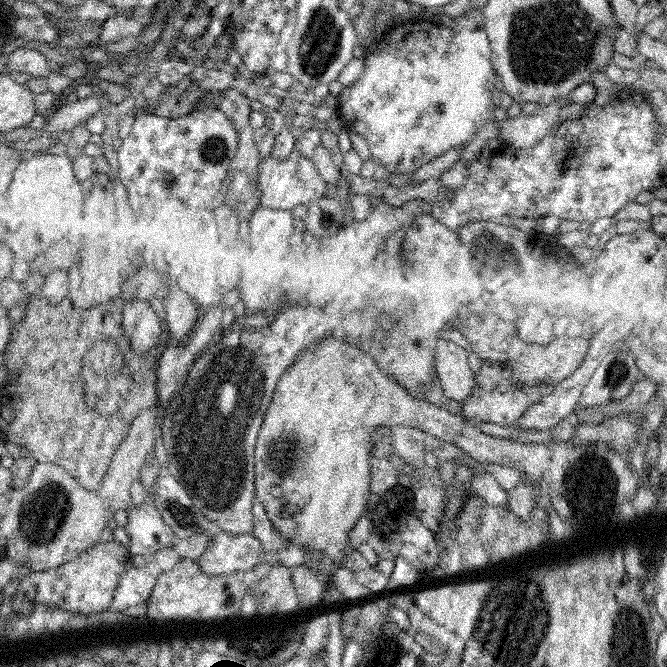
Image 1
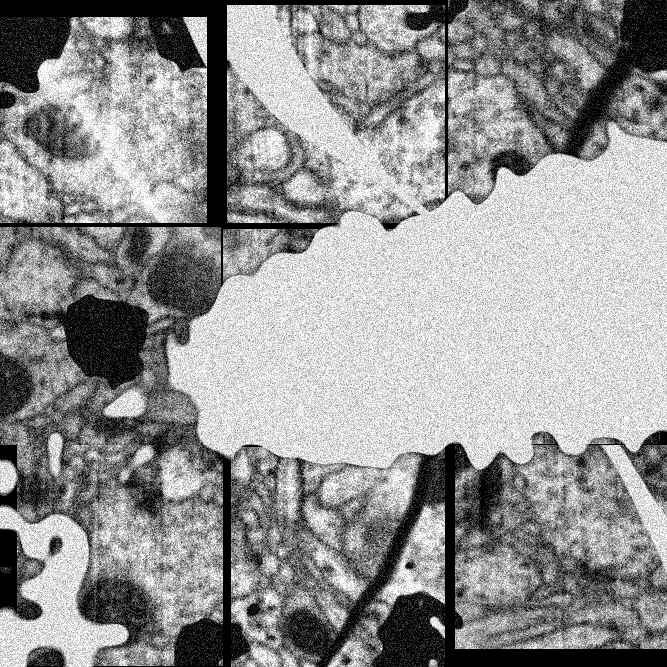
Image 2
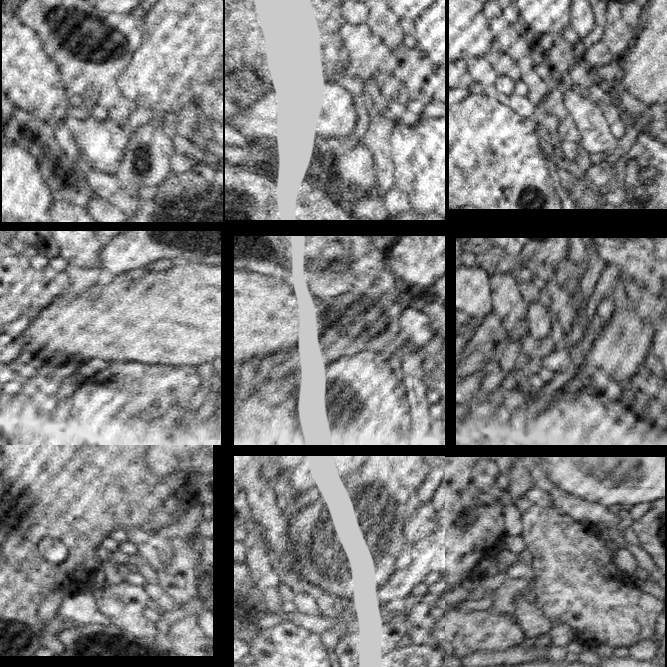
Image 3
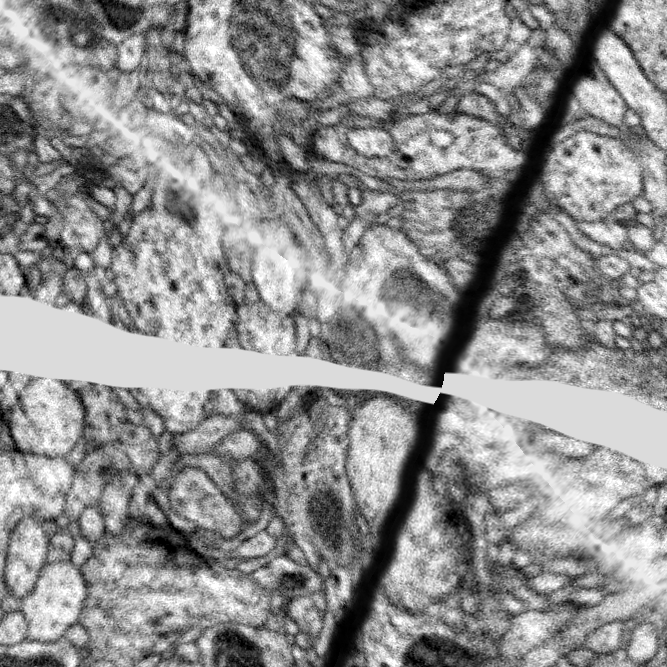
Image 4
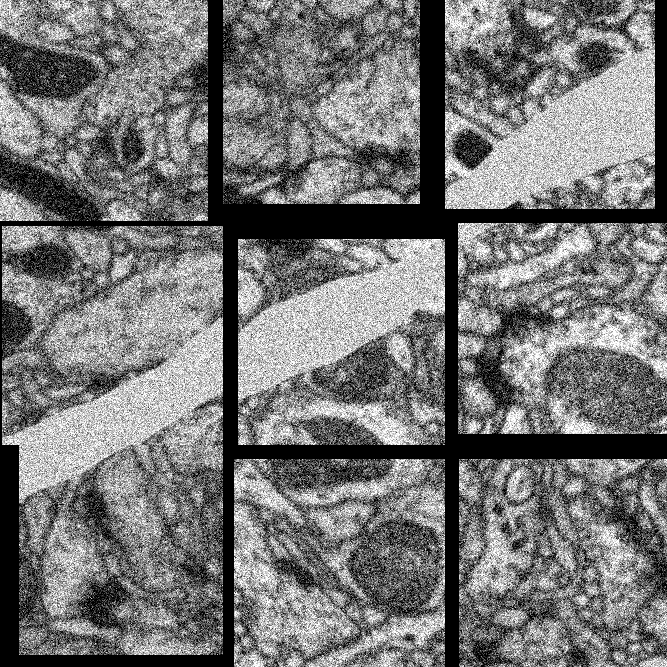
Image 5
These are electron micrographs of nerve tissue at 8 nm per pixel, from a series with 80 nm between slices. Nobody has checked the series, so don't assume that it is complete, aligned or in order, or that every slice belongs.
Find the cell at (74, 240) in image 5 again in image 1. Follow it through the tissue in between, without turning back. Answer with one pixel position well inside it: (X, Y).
(225, 553)

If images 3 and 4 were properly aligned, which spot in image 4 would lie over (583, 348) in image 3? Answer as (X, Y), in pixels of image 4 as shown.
(179, 105)

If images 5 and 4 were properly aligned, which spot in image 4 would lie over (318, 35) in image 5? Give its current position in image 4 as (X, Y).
(102, 440)

